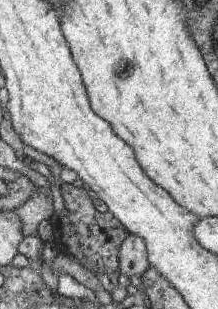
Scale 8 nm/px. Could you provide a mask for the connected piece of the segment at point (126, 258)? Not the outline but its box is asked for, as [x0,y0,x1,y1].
[120,234,150,278]

